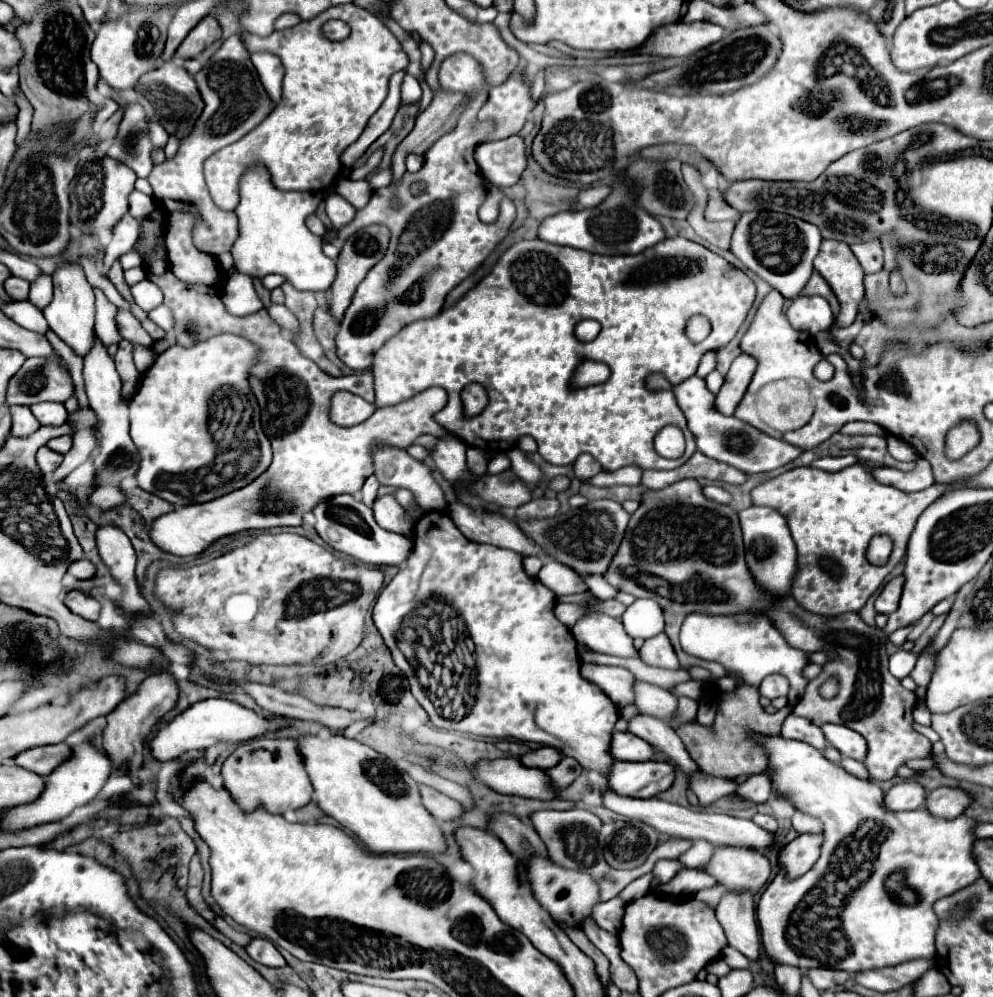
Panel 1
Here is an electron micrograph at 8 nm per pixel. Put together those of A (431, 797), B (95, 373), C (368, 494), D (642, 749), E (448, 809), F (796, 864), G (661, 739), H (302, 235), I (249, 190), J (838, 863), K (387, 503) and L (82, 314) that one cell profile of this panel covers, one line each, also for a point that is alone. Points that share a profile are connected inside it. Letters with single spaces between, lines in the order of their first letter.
A E
B
C
D
F
G
H I
J
K
L

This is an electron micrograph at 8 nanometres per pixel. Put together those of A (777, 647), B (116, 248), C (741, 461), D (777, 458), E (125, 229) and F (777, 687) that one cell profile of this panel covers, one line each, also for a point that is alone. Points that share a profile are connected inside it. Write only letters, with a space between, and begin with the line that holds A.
A
B E
C D
F

